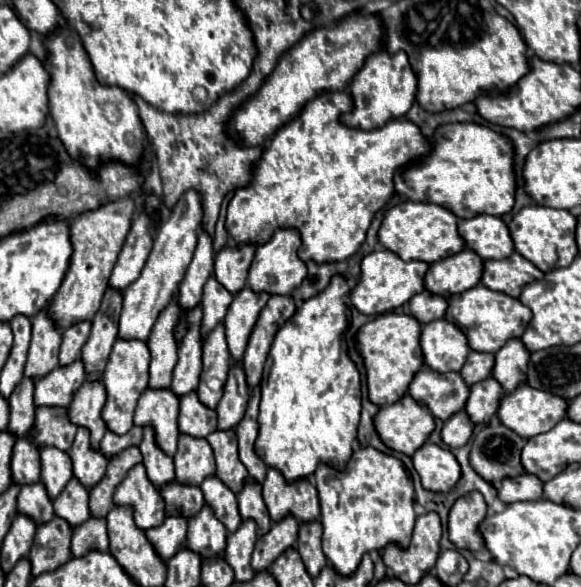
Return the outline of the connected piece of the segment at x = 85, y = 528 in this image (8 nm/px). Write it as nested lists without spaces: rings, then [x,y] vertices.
[[[89,518],[87,522],[83,522],[73,530],[73,540],[71,540],[73,556],[81,558],[89,554],[89,550],[97,550],[97,552],[109,550],[107,526],[103,518]]]

